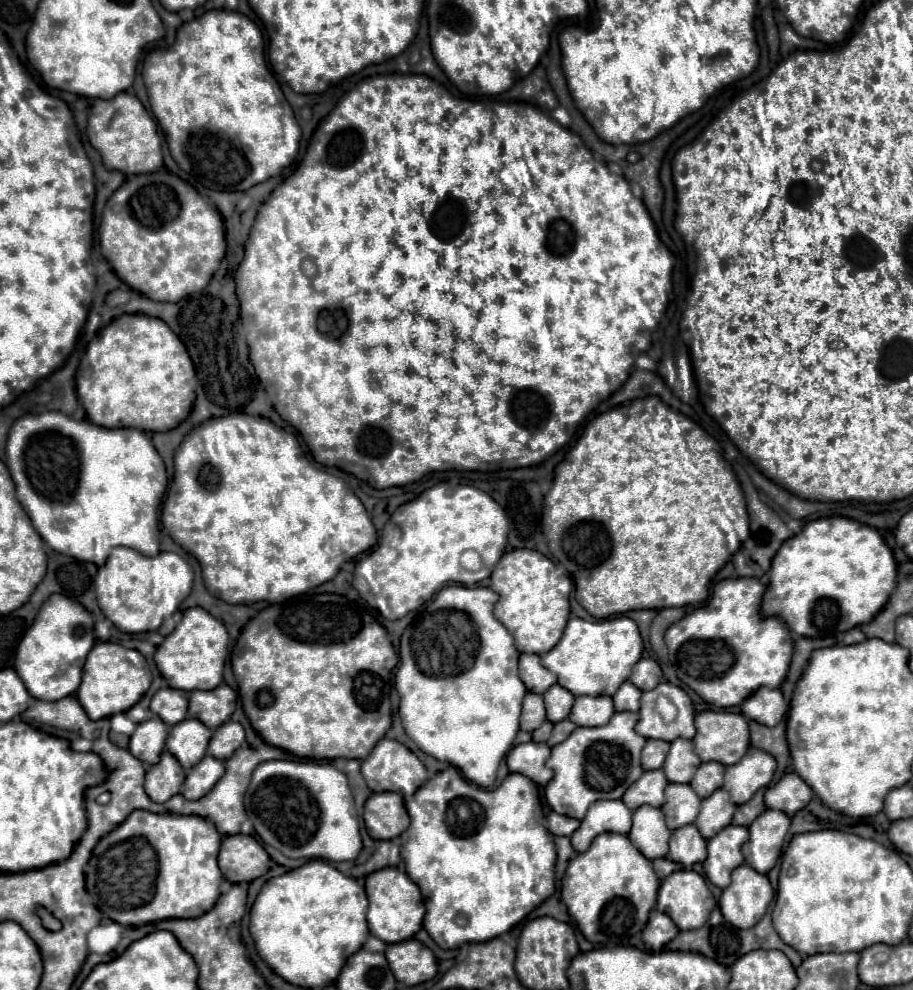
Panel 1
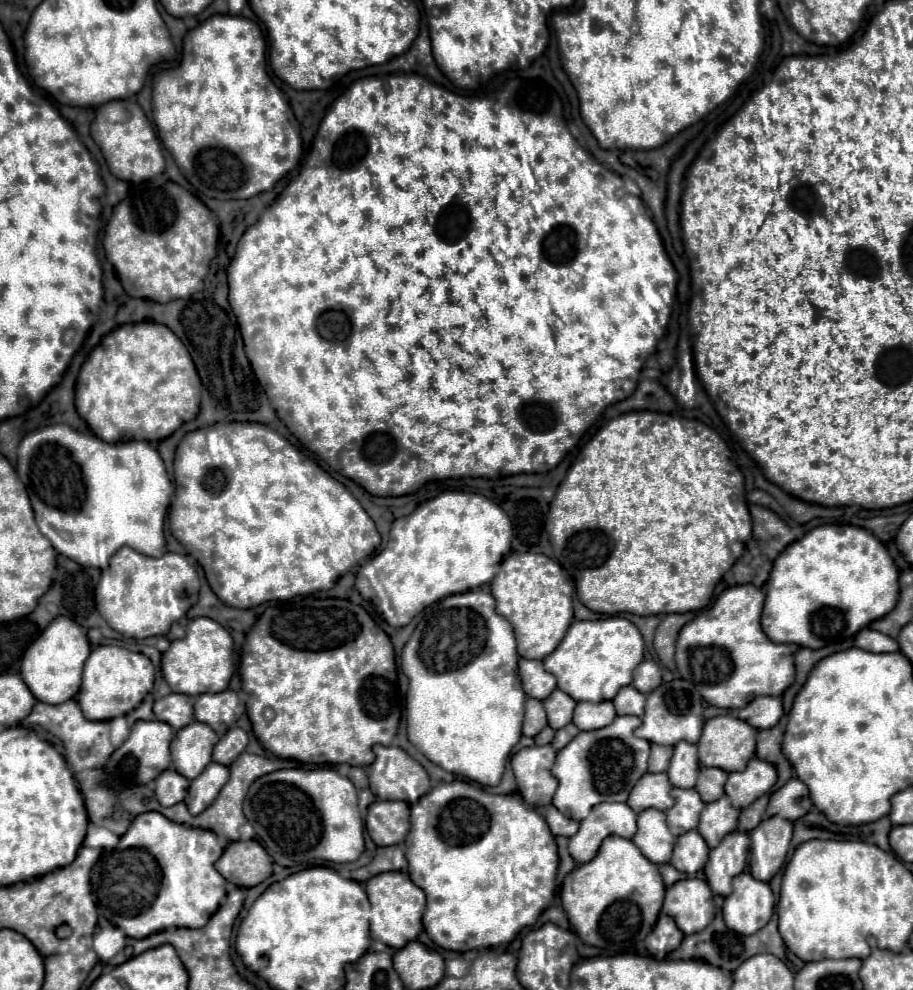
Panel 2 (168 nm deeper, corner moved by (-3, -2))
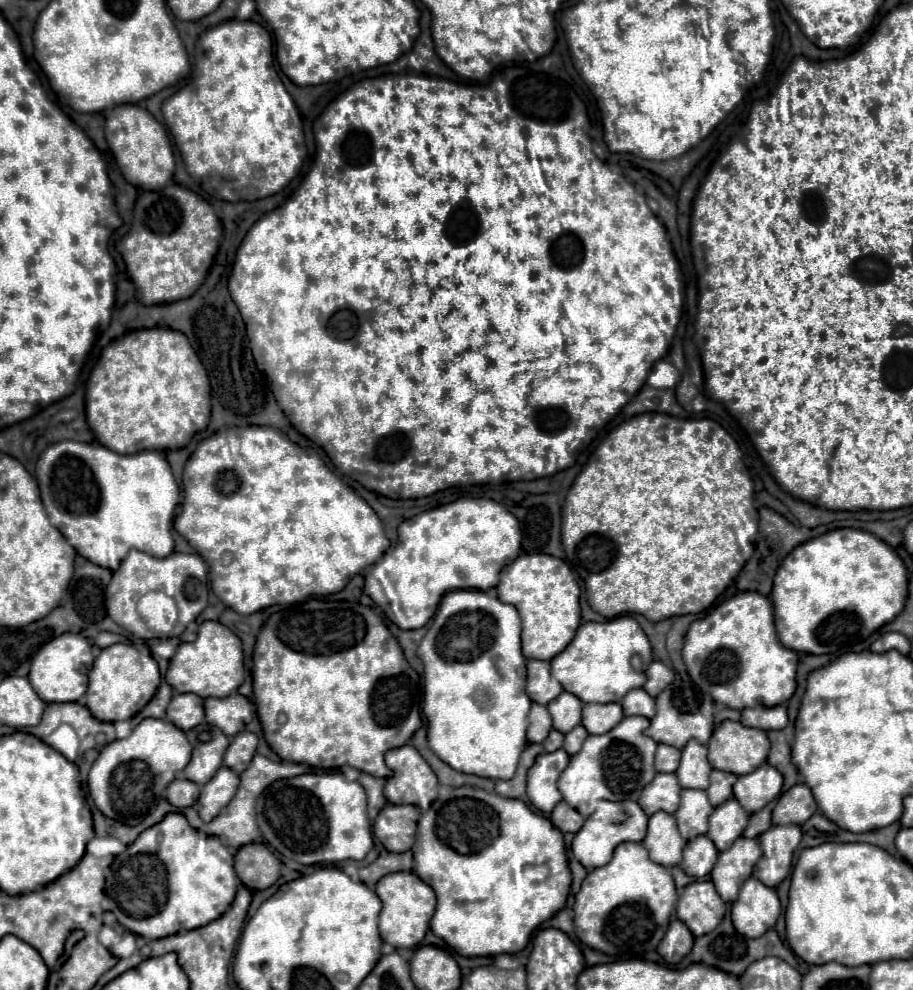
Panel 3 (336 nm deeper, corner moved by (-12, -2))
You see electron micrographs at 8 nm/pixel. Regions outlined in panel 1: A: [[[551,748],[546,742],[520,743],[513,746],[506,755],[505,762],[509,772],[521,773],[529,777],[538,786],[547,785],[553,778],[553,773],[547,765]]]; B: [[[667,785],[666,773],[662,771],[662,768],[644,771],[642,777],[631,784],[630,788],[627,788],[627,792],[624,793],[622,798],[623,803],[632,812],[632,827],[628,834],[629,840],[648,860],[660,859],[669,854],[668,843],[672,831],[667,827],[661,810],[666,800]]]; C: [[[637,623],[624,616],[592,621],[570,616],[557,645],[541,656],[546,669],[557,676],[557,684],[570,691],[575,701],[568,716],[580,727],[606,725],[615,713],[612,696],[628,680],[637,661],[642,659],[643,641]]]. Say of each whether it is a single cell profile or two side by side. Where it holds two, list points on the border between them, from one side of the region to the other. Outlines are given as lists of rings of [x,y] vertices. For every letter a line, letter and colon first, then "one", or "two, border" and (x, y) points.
A: one
B: two, border (660, 808), (650, 804), (641, 804), (631, 811)
C: two, border (611, 696), (579, 695), (575, 697)

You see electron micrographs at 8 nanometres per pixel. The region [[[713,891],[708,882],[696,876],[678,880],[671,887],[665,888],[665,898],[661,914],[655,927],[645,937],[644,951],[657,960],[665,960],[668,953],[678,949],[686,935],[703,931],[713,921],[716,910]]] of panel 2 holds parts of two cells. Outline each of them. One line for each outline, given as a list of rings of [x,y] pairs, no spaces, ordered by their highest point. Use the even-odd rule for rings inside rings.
[[[693,876],[665,888],[661,913],[674,919],[685,936],[693,935],[713,921],[716,914],[714,904],[708,882]]]
[[[661,913],[655,927],[645,937],[644,951],[657,960],[665,960],[668,953],[678,949],[684,937],[674,919]]]

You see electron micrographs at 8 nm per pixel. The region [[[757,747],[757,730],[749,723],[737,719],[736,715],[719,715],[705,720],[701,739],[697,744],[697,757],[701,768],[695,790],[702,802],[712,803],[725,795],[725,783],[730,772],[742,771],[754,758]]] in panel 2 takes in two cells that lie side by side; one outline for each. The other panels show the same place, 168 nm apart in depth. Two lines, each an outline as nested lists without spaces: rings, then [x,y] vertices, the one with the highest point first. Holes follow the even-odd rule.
[[[719,715],[705,720],[701,739],[697,744],[697,757],[701,766],[724,769],[727,773],[742,771],[754,758],[757,747],[757,730],[736,715]]]
[[[701,766],[695,790],[701,795],[704,804],[712,803],[725,795],[728,774],[724,769]]]

